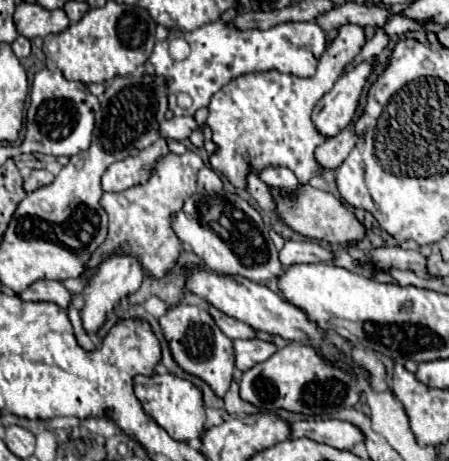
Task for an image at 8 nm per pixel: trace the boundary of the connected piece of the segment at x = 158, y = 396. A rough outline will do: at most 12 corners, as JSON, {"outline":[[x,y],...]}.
{"outline":[[174,374],[136,376],[144,408],[174,440],[202,438],[202,390]]}

